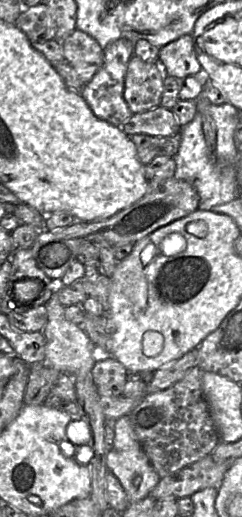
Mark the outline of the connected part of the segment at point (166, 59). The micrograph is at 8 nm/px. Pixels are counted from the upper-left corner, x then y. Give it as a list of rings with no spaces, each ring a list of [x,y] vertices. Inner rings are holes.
[[[185,35],[159,50],[158,64],[166,76],[184,79],[202,76],[202,67],[197,59],[191,35]]]

